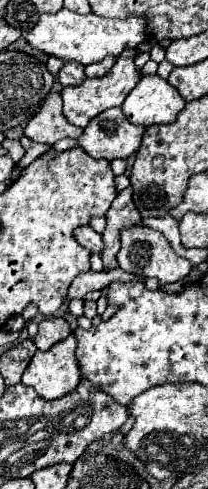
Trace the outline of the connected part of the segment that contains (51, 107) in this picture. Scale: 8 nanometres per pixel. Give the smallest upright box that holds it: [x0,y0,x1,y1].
[24,93,82,145]

